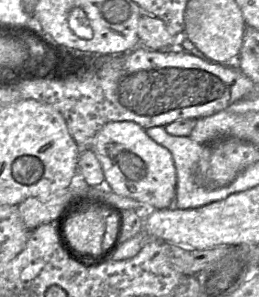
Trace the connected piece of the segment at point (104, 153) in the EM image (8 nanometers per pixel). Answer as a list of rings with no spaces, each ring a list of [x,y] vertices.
[[[108,122],[96,133],[90,148],[102,166],[105,184],[113,192],[156,209],[174,206],[177,175],[173,156],[168,149],[153,141],[139,124]]]

